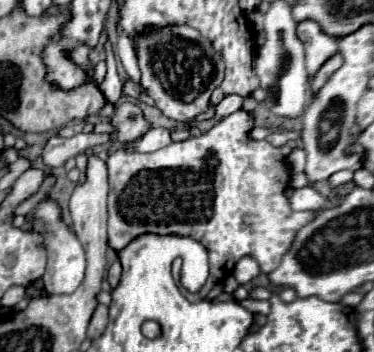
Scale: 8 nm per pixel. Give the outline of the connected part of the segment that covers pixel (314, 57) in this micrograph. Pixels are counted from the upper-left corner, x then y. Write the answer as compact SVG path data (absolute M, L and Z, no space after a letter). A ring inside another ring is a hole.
M302 20L296 26L296 36L304 44L306 68L308 68L308 74L312 78L314 72L330 56L334 56L338 52L338 44L336 44L336 40L332 36L328 36L326 32L320 32L320 24L312 24L312 20Z

